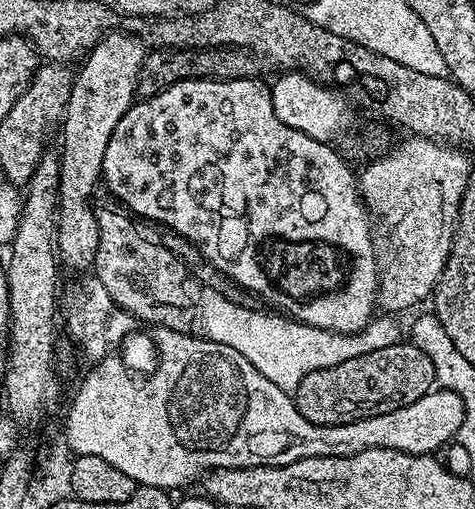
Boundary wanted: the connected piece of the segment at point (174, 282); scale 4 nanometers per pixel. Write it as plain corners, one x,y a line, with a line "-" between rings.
110,209
97,210
100,239
92,266
93,276
104,285
112,299
139,322
147,321
150,327
182,329
186,321
186,313
182,310
188,282
186,268
176,255
172,255
172,251
165,249
157,240
149,241
129,221
131,218
122,213
113,213

